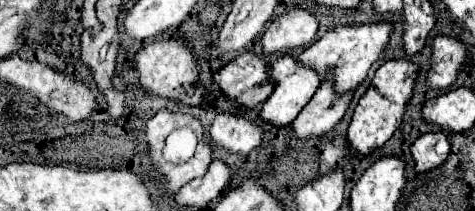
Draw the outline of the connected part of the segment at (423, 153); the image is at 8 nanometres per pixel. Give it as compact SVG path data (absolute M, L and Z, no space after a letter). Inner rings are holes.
M441 131L425 133L409 147L411 157L415 161L415 171L425 173L429 169L439 167L449 155L449 137Z

